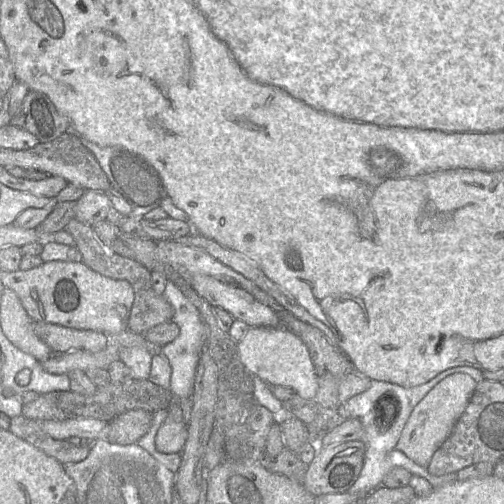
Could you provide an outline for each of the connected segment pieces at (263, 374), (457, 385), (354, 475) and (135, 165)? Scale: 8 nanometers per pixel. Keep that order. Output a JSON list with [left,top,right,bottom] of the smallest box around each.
[[237,327,318,400],[396,373,477,468],[305,440,365,497],[79,135,168,219]]

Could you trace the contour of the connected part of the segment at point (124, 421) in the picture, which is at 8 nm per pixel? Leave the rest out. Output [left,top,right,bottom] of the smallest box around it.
[99,409,152,445]

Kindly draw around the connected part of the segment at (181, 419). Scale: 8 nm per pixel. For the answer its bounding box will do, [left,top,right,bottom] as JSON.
[156,399,186,454]

